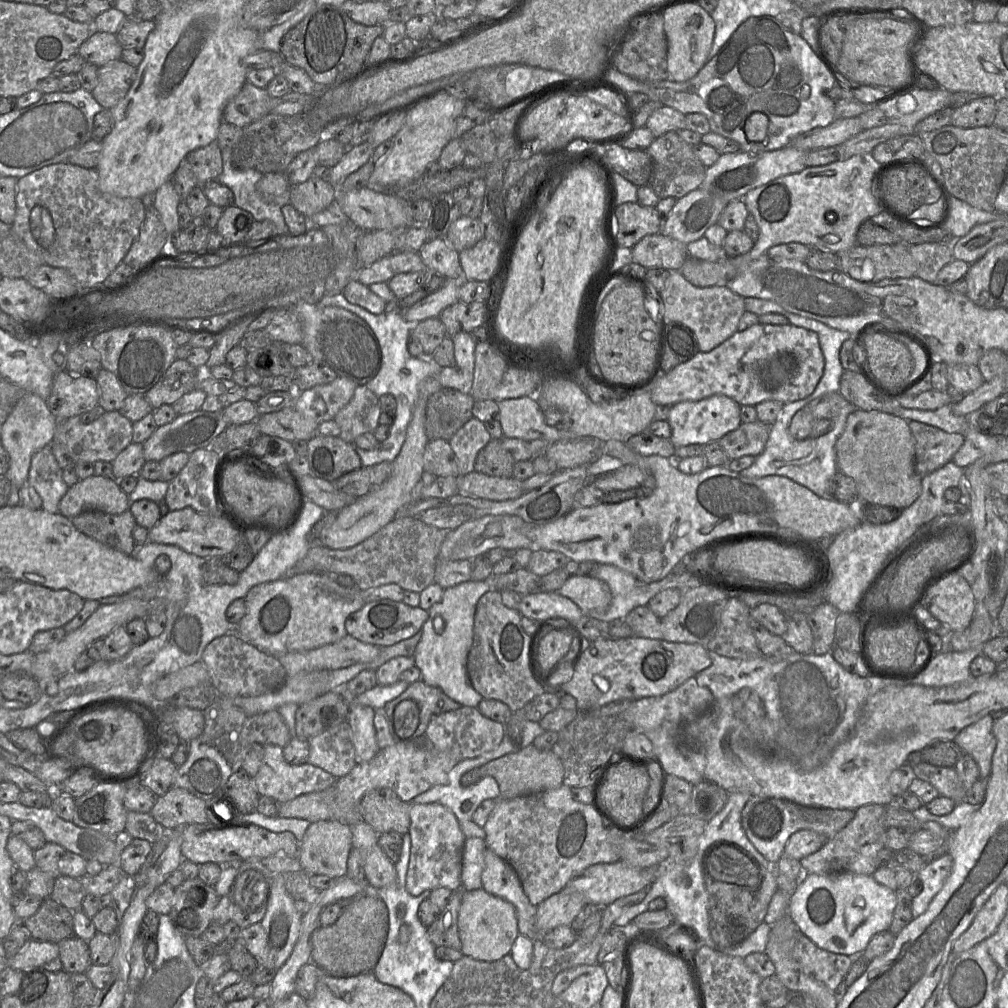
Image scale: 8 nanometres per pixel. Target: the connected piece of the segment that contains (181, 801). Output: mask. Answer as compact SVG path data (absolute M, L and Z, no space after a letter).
M171 787L165 794L158 796L150 814L166 830L181 829L188 824L209 823L206 814L206 801L187 789L178 787Z

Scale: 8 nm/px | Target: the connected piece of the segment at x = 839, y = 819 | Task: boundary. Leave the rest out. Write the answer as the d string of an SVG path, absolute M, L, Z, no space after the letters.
M752 796L743 808L741 823L757 851L770 863L777 863L793 833L799 830L812 830L827 841L846 827L854 816L855 810L852 809L805 807L780 798Z

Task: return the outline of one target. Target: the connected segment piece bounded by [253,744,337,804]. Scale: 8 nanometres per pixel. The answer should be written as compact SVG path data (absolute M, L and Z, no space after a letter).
M274 744L263 746L264 757L258 773L253 778L259 795L269 796L283 804L304 794L323 791L331 787L337 780L332 774L308 762L300 765L289 764L280 746Z

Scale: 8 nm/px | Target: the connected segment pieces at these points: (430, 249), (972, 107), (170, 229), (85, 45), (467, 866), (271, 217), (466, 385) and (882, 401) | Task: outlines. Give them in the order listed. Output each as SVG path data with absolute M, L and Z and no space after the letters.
M430 238L420 249L419 255L431 273L445 276L448 280L463 280L459 253L446 238Z
M979 97L954 109L951 124L961 128L974 128L993 124L996 99Z
M171 180L163 183L153 195L154 208L158 213L168 236L171 237L181 229L177 212L180 197L175 191Z
M94 31L80 45L77 54L87 63L100 68L109 62L120 60L123 49L115 34Z
M482 838L466 840L462 855L461 887L464 891L482 888L486 843Z
M232 148L220 150L223 170L216 181L233 192L233 205L250 212L256 221L271 221L276 227L277 235L289 234L281 210L282 206L267 202L257 190L257 183L263 174L253 169L237 169L232 164Z
M460 332L451 337L455 348L454 365L440 369L439 380L442 387L470 394L475 374L477 341L469 332Z
M843 372L840 379L839 393L858 409L871 411L877 410L892 414L901 409L901 405L896 399L891 399L875 388L871 381L862 372Z

